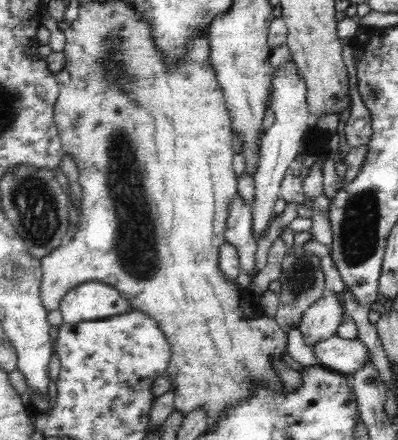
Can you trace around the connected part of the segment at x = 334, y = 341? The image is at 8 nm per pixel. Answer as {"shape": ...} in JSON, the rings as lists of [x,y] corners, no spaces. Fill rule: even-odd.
{"shape":[[[335,334],[310,348],[320,366],[348,376],[357,369],[363,369],[363,365],[370,360],[368,349],[358,338],[343,339]]]}

